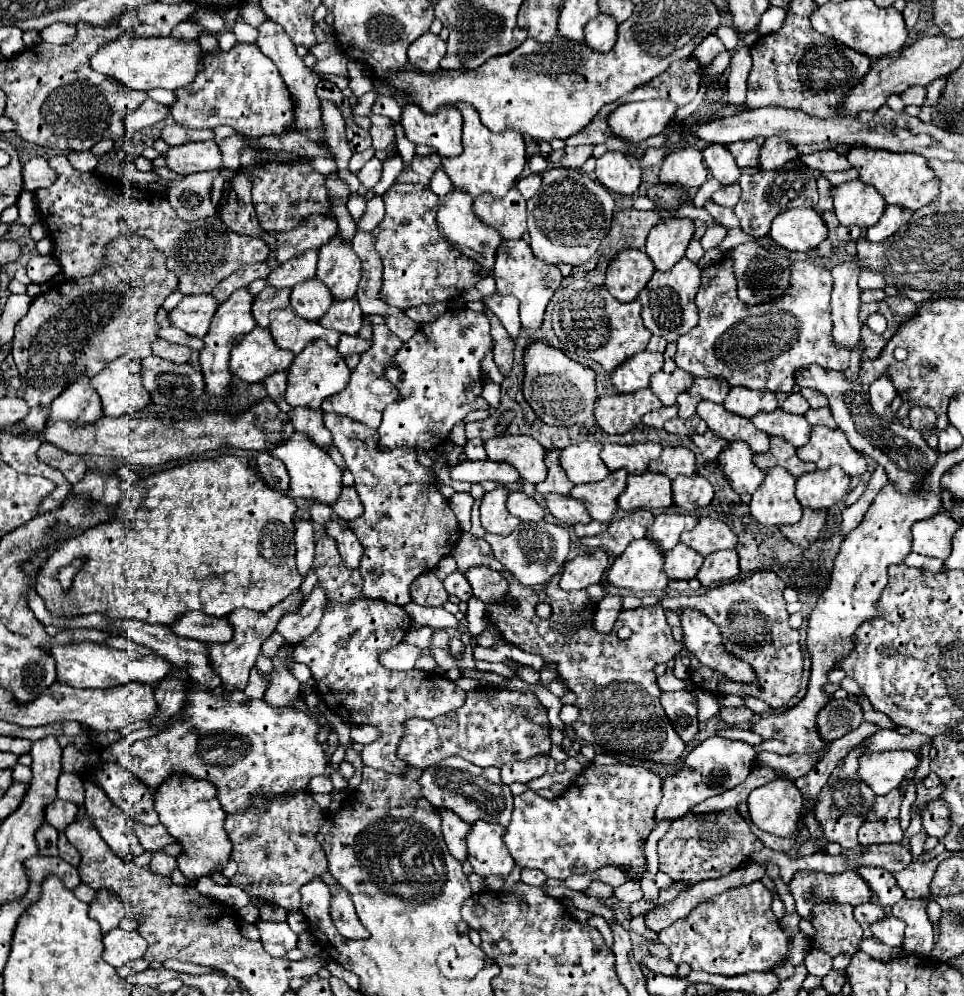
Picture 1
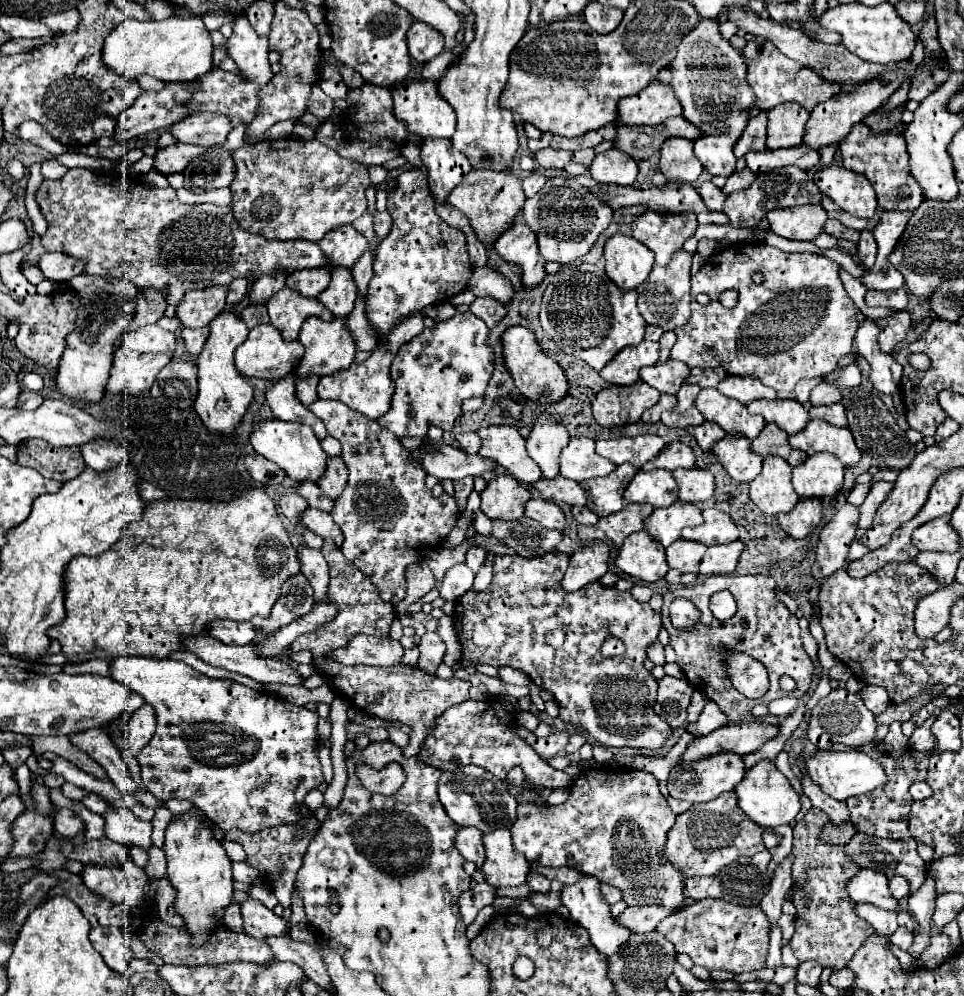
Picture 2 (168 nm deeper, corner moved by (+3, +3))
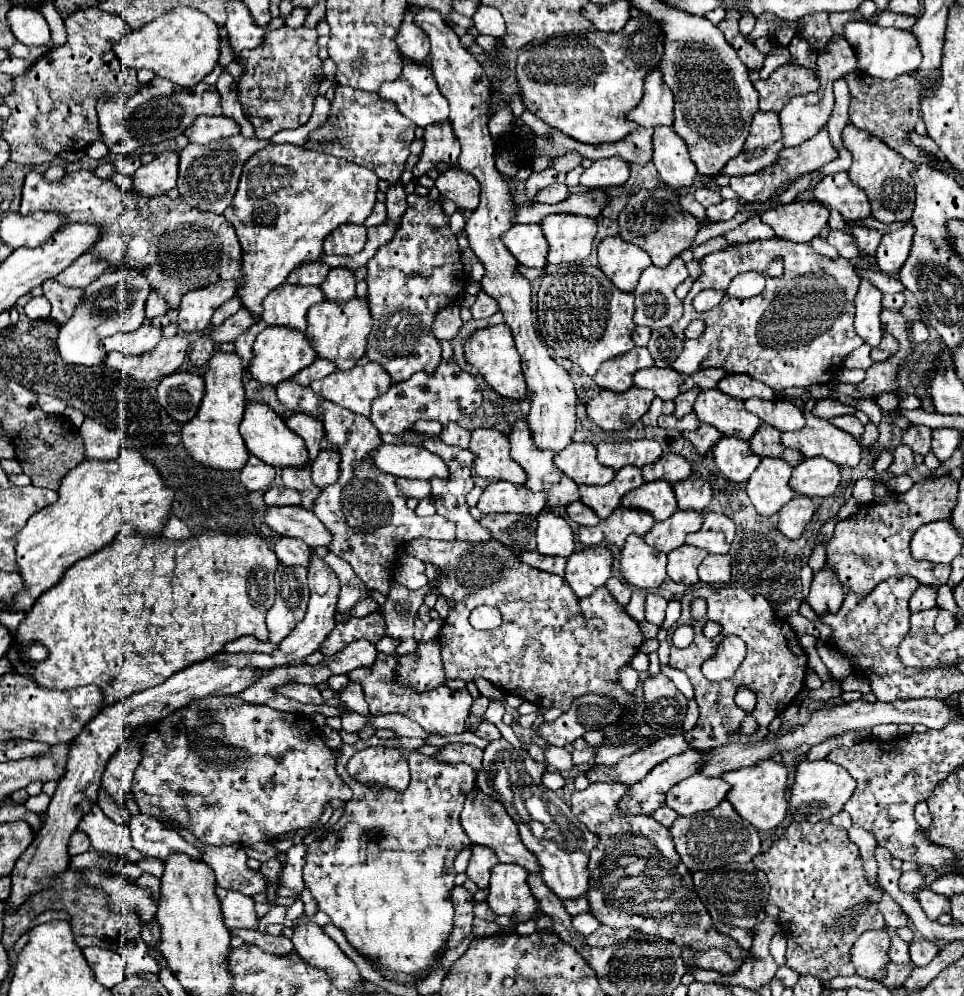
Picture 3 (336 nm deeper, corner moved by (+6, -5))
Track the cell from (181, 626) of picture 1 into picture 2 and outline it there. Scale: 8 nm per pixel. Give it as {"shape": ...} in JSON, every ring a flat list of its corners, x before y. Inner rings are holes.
{"shape":[[214,620,208,626,208,636,214,636,216,640,224,644,250,644,254,640,254,626,250,622,230,622,230,620]]}

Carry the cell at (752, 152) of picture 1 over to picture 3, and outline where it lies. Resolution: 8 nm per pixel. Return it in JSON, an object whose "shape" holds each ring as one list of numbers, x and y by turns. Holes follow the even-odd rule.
{"shape":[[757,112,751,122,751,132,745,142,745,150,765,148,781,138,781,122,777,112]]}

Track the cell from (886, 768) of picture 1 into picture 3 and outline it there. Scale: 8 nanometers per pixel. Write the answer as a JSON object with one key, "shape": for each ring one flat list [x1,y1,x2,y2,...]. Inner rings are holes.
{"shape":[[819,760,819,762,799,762,795,770,795,782,791,786,789,794,789,812,795,822,819,822,819,820,829,820,833,814,841,812,843,804,851,798,851,792,855,792,855,780,847,776,845,768,839,764,831,764,829,760]]}

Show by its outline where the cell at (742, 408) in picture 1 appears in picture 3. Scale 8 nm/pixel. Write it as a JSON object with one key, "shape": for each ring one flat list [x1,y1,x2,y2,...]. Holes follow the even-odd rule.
{"shape":[[727,374,723,380,719,380,717,388,729,396,735,396,735,398,741,398,741,400,747,400,747,398,753,398,753,396,759,396,759,398,773,398,773,392,769,386,761,384,761,382,755,382,751,376,747,374]]}

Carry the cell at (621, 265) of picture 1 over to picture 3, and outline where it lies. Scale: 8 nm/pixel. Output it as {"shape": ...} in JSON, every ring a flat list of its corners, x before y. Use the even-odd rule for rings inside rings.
{"shape":[[609,236,599,244,599,268,623,292,633,292,641,272,651,266,647,252,619,236]]}

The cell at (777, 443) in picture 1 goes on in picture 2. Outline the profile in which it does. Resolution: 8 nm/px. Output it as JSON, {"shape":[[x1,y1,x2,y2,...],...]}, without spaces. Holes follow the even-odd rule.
{"shape":[[766,424,766,428,760,432,760,436,752,440,752,452,760,454,762,458,766,458,766,456,780,456,790,466,800,466,808,458,806,452,790,448,786,432,782,432,774,424]]}

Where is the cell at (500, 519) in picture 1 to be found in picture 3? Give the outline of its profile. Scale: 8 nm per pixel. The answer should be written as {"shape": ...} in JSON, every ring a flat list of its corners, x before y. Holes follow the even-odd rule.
{"shape":[[491,482,477,504,483,514,515,512,515,514,539,514,547,504,547,492,531,492,521,484]]}

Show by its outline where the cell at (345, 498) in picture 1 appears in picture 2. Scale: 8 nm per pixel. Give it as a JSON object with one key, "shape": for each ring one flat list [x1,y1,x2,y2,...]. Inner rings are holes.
{"shape":[[330,458,326,474,318,482,320,490,326,496,330,496,332,500,336,500,342,494,342,490,346,488,346,484,348,484,348,472,346,472,346,466,344,466,342,458]]}

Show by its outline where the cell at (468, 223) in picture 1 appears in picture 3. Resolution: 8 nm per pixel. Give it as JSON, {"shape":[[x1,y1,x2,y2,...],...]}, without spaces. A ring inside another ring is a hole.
{"shape":[[449,120,427,126,423,140,425,148,419,158,419,164,413,168,415,176,427,174,429,170,435,168,437,162,457,162,461,148]]}

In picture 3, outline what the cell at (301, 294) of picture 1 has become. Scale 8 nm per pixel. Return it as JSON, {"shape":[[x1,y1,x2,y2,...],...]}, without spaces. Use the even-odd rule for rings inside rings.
{"shape":[[311,260,307,264,299,264,299,268,295,268,295,272,291,272,287,282,289,284,301,284,301,286,319,286,327,278,329,270,331,268,325,262]]}

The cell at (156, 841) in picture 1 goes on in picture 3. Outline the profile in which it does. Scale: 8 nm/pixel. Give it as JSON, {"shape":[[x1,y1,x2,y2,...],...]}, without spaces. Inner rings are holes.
{"shape":[[97,804,83,816,77,830,89,836,91,848,97,852,117,854,117,856,127,858,133,864,143,858,143,854,135,850,131,844,129,826,121,826,113,822,111,818,107,818]]}

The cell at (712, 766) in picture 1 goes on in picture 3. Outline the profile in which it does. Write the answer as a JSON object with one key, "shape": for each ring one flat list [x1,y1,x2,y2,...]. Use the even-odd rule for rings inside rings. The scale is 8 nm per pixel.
{"shape":[[693,774,667,792,665,804,679,816,691,816,695,812,715,808,725,798,729,788,731,786,725,780,707,780,705,776]]}

